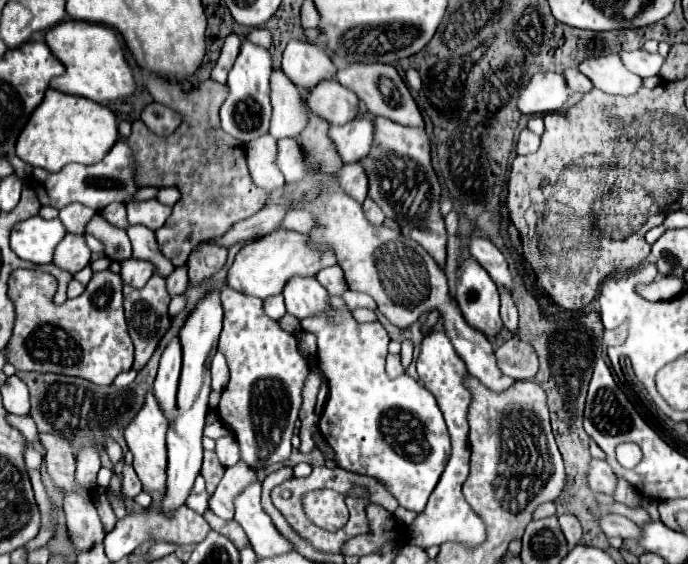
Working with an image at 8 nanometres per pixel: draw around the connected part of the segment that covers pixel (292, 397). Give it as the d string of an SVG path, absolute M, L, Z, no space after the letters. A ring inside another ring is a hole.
M228 286L222 288L224 328L218 350L228 360L230 382L222 392L218 416L238 440L240 460L252 470L284 464L290 458L290 438L302 406L302 388L310 374L308 360L300 354L296 336L270 320L262 306L260 298L240 294Z

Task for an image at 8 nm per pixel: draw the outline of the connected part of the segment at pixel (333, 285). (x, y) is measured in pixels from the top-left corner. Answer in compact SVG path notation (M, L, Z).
M330 266L330 268L324 268L316 274L316 278L320 280L320 284L334 296L340 296L344 290L348 290L346 286L346 280L344 280L344 272L340 266Z

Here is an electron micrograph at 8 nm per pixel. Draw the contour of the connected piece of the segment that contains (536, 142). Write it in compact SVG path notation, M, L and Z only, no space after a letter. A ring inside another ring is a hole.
M526 128L526 130L522 130L522 134L520 134L516 152L518 152L518 154L532 154L532 152L536 152L538 146L540 146L540 136L532 134L532 132Z

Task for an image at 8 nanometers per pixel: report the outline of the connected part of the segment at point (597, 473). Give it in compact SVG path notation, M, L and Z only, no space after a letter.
M592 458L590 468L588 468L588 486L594 492L604 492L604 494L612 494L614 492L616 474L612 472L612 468L604 460Z

